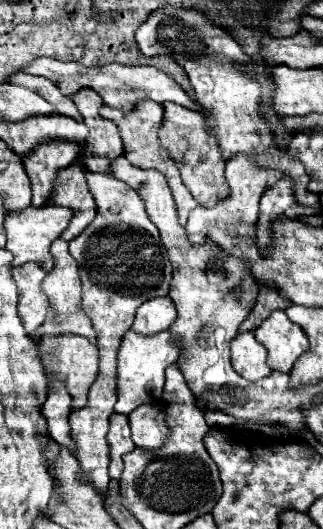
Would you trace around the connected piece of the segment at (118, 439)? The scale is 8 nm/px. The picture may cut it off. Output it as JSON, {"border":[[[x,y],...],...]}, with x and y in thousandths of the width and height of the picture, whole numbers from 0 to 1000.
{"border":[[[347,783],[341,786],[341,817],[334,817],[334,839],[341,839],[341,904],[372,904],[372,892],[384,885],[378,862],[390,854],[409,854],[421,843],[402,828],[402,802],[396,783]]]}

